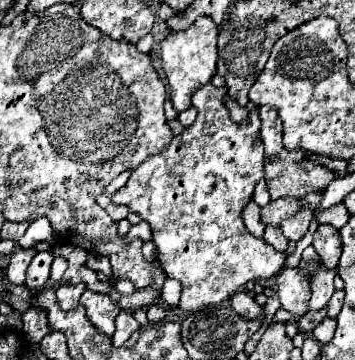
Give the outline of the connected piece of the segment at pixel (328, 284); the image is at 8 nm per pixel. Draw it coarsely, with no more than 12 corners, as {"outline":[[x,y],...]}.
{"outline":[[321,267],[311,281],[311,309],[327,305],[337,269]]}

